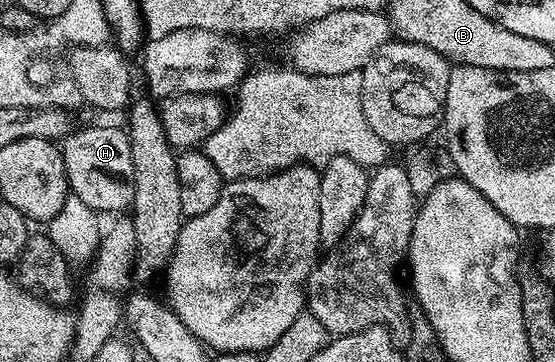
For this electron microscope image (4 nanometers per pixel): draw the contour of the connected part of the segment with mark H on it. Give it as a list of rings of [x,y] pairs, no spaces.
[[[86,126],[83,130],[71,129],[70,133],[61,139],[60,149],[71,195],[79,197],[95,212],[104,212],[110,214],[109,216],[129,211],[133,207],[132,148],[130,135],[123,127],[122,130],[118,126]]]

